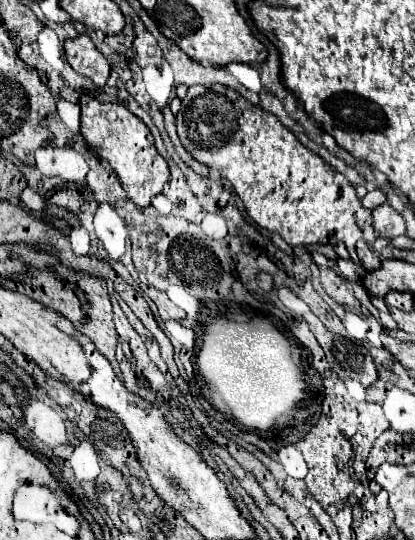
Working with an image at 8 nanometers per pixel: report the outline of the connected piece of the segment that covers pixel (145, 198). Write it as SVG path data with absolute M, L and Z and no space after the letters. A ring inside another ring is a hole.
M82 94L80 106L82 106L80 134L84 136L86 144L100 156L100 160L106 160L112 166L128 198L138 208L150 206L150 200L156 194L160 194L164 184L168 182L170 172L166 160L158 154L154 146L154 138L148 126L138 116L130 114L122 104L102 104L96 98Z

